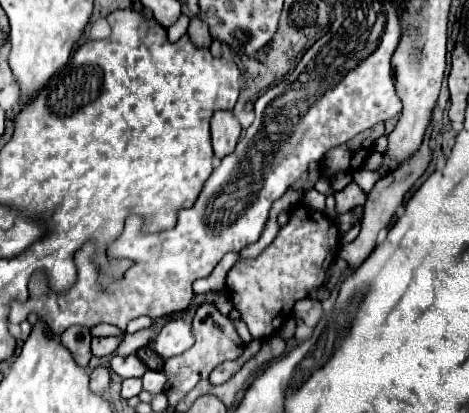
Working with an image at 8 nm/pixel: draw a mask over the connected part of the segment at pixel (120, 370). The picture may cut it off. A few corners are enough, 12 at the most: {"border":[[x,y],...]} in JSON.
{"border":[[112,357],[110,369],[122,379],[142,377],[148,367],[136,357]]}

